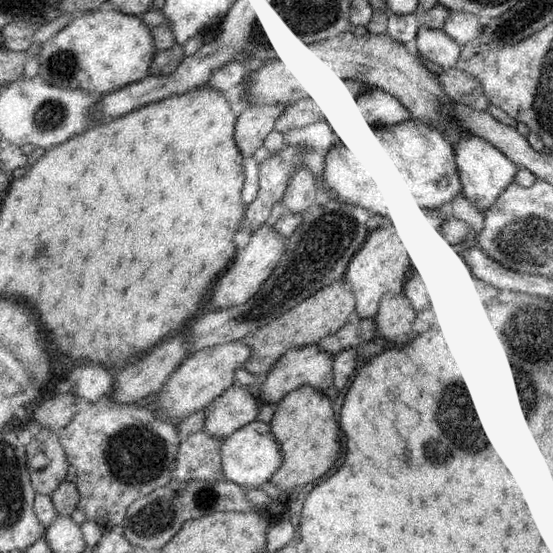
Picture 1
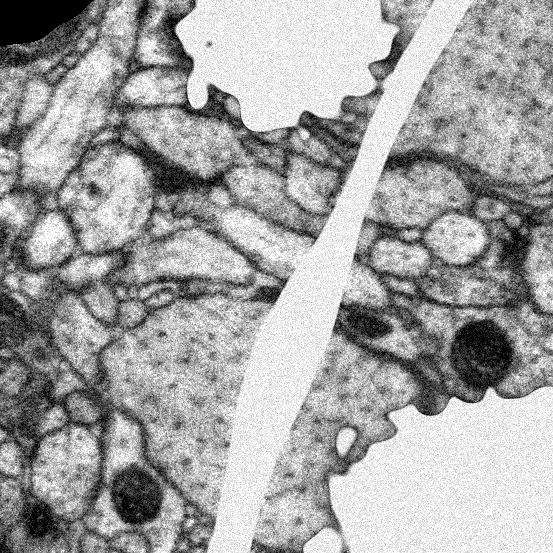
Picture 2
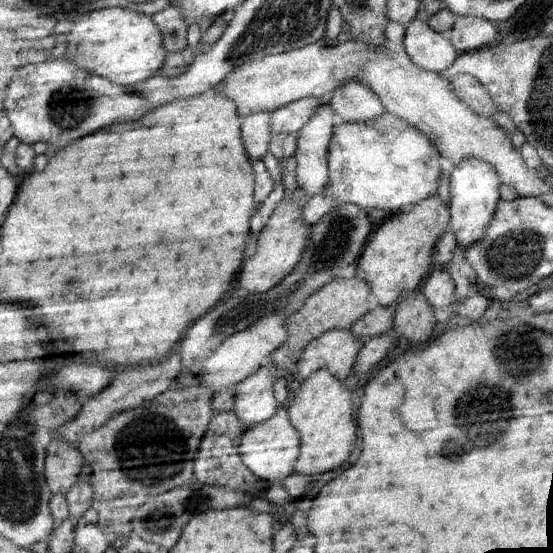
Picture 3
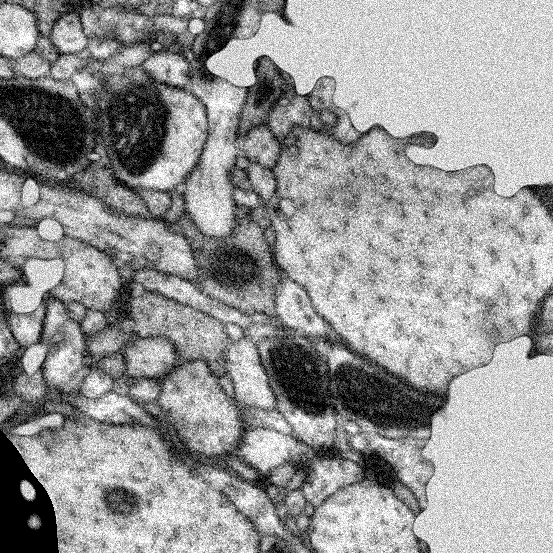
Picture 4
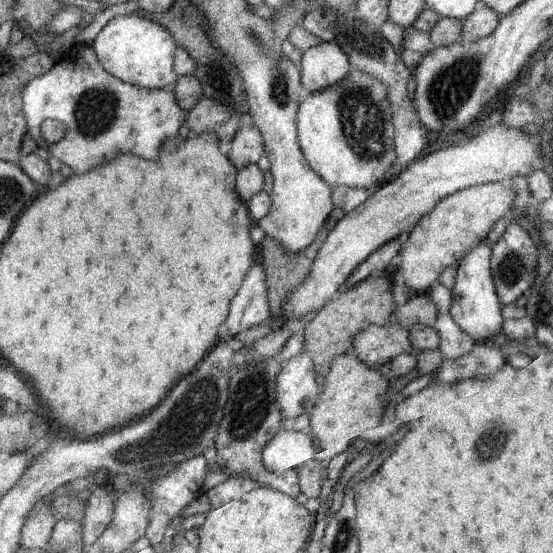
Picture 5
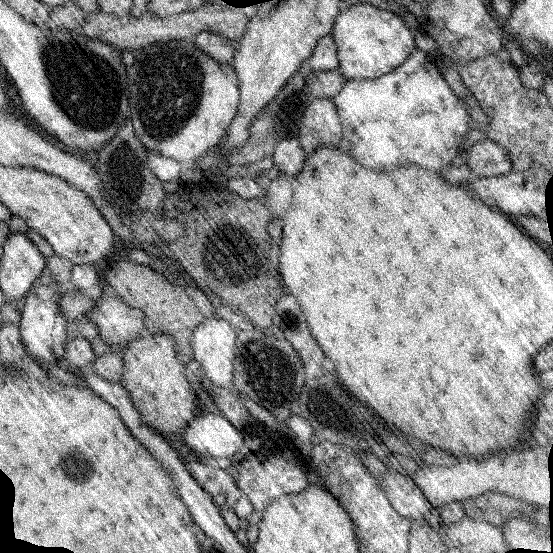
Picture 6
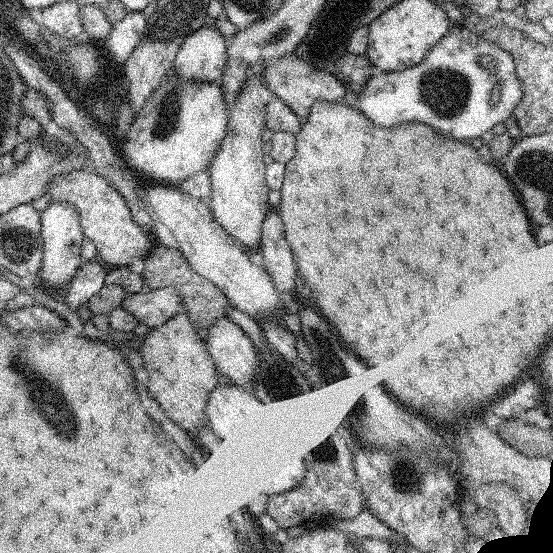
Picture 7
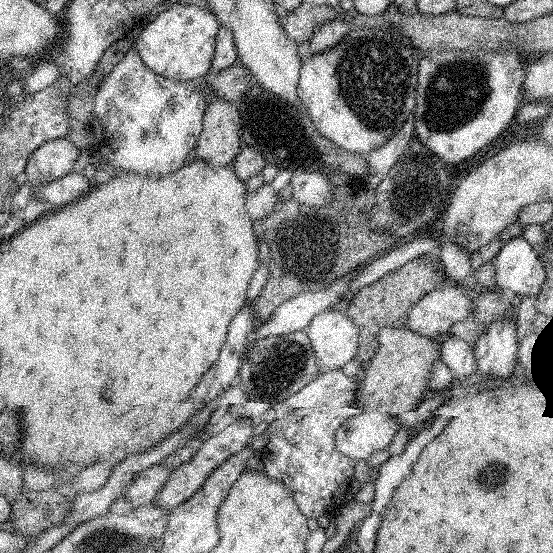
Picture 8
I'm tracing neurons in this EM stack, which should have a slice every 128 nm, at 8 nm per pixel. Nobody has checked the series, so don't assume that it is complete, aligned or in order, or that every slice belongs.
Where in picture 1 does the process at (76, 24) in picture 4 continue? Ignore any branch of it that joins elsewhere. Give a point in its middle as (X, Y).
(405, 0)

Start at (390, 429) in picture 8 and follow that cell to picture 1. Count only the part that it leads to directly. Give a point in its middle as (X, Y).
(253, 456)

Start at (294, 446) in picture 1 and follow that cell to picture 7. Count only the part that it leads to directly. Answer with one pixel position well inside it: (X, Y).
(178, 370)

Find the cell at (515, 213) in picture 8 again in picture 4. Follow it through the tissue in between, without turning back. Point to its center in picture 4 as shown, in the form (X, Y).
(73, 273)

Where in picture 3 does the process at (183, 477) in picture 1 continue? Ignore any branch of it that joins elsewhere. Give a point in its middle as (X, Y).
(218, 462)

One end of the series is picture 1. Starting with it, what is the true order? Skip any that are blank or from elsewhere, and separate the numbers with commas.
1, 3, 2, 7, 5, 4, 6, 8

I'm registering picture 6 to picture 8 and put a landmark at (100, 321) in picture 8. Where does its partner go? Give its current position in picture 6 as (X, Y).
(439, 321)

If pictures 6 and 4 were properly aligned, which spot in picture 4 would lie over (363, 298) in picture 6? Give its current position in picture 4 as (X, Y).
(366, 279)

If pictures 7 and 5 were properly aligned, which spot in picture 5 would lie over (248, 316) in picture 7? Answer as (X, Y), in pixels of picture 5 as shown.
(269, 353)

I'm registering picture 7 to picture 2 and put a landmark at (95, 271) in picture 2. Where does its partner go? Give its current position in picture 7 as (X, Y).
(234, 108)

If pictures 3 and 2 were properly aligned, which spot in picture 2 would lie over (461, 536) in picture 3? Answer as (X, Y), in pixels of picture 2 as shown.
(501, 43)

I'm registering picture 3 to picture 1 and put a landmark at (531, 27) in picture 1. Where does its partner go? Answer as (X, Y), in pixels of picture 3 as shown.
(528, 29)

